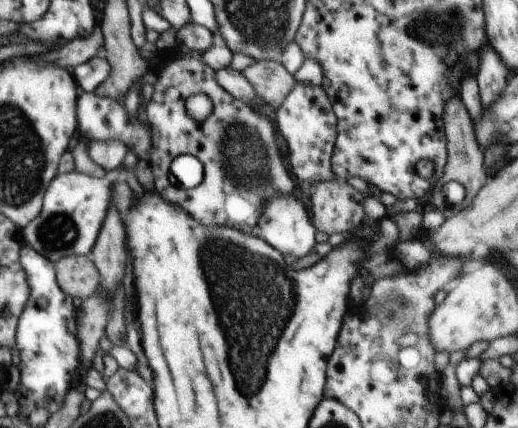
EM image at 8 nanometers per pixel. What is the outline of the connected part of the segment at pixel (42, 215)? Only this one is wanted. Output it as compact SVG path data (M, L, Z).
M119 169L106 172L102 178L86 176L75 171L54 176L44 190L38 216L22 228L25 245L46 256L53 264L64 256L88 256L90 248L98 240L104 218L107 217L110 184L122 180L124 172Z

